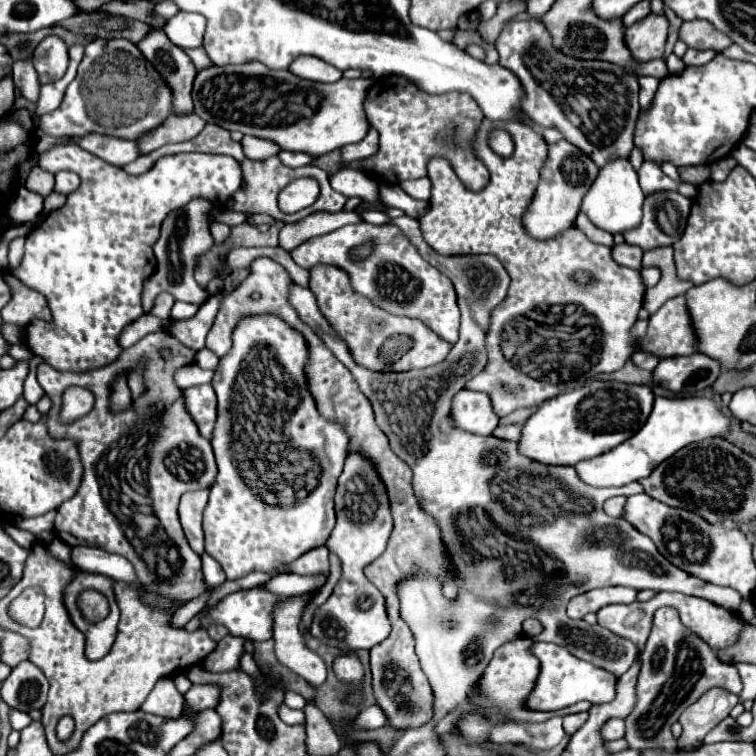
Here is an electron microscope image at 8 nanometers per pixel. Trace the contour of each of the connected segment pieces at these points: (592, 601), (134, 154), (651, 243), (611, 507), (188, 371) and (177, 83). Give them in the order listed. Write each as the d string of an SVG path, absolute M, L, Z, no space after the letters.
M601 587L601 589L591 589L583 595L577 595L569 601L567 615L571 619L583 619L587 613L595 613L605 605L611 603L631 603L637 599L637 591L631 587Z
M91 133L91 135L81 137L77 143L87 153L93 153L95 157L101 157L103 161L109 161L111 165L119 165L119 167L123 167L139 157L139 151L137 151L139 139L137 141L123 141L123 139Z
M661 191L645 197L643 219L637 229L623 233L625 241L641 249L673 245L685 231L693 201L677 191Z
M611 497L611 499L605 501L605 513L611 515L611 517L621 517L623 505L625 505L623 497Z
M193 363L193 365L177 371L177 385L181 389L187 389L187 387L193 387L193 385L211 383L211 377L213 377L213 371L203 371L201 367L197 367Z
M151 31L137 47L157 69L163 81L173 89L173 115L185 117L187 113L191 113L191 85L197 71L185 51L175 47L163 31Z

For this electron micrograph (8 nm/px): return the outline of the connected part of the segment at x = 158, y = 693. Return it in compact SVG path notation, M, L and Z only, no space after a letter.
M163 677L157 681L155 689L141 705L141 711L161 715L167 719L175 719L183 713L183 695L175 689L175 683L171 677Z

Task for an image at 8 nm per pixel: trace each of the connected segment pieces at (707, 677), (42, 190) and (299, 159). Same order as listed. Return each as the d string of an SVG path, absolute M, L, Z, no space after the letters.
M673 607L657 609L653 619L653 629L647 639L645 649L639 655L641 673L637 683L637 705L633 713L625 719L631 749L665 749L667 753L677 751L677 741L671 735L671 725L679 719L679 715L695 703L707 689L723 687L731 693L741 693L743 683L735 665L719 661L717 653L697 637L691 629L687 629L679 613Z
M33 167L31 169L31 173L29 173L29 177L27 177L27 189L33 189L35 193L39 193L39 195L43 195L43 197L47 197L51 191L53 191L53 183L55 183L55 179L53 179L53 175L51 173L45 173L45 169L41 169L41 167Z
M281 151L279 159L285 161L285 165L289 165L289 167L303 167L303 165L311 165L315 161L313 155L309 155L309 153L295 153L295 151Z

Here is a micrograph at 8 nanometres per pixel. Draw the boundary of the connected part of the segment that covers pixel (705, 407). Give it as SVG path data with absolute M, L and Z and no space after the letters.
M657 397L653 411L647 419L647 423L641 427L639 433L629 437L629 441L617 445L617 449L611 449L609 453L601 457L593 457L589 461L579 461L575 465L577 475L581 481L593 487L623 487L631 481L639 481L647 477L659 463L669 459L679 449L701 441L701 439L713 439L713 437L727 437L731 433L731 423L723 409L707 399L707 397Z

